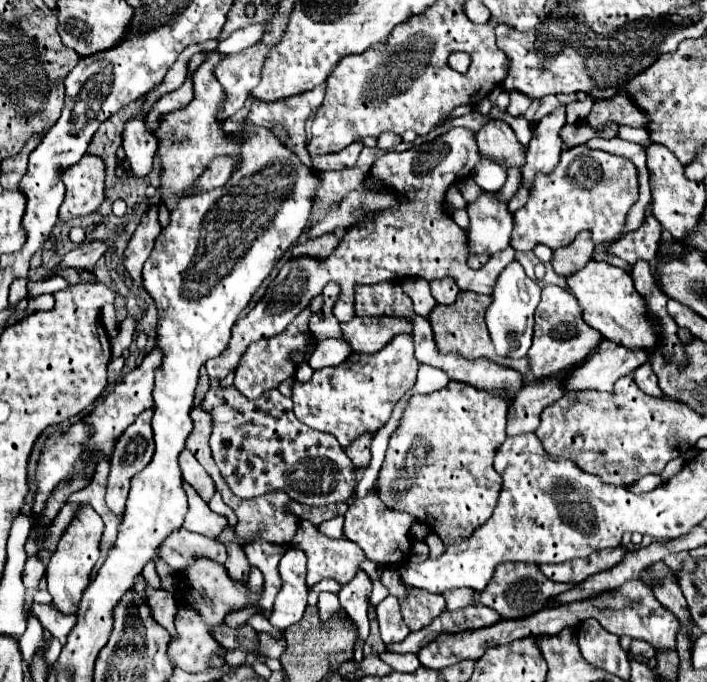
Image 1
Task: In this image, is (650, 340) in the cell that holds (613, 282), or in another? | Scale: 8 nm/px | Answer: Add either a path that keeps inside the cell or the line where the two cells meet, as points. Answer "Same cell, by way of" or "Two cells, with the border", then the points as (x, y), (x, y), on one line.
Same cell, by way of (622, 312)

